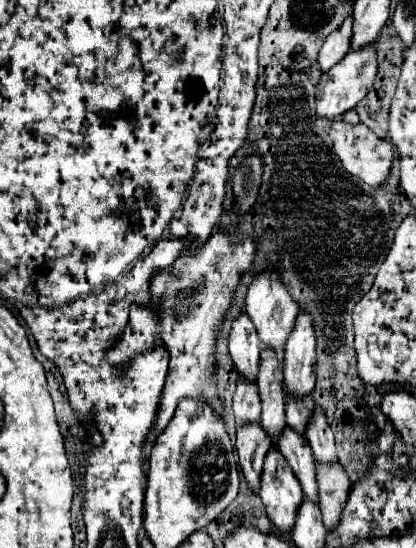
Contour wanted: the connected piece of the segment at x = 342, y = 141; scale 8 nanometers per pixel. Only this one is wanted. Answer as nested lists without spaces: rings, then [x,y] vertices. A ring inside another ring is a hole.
[[[341,120],[333,122],[329,134],[331,134],[331,140],[333,140],[333,148],[335,148],[341,164],[343,164],[343,168],[347,172],[351,172],[353,176],[359,176],[363,182],[367,182],[373,188],[387,182],[391,166],[393,166],[393,160],[395,160],[393,144],[389,140],[375,136],[375,132],[371,132],[365,124],[351,126],[351,124],[345,124]]]

